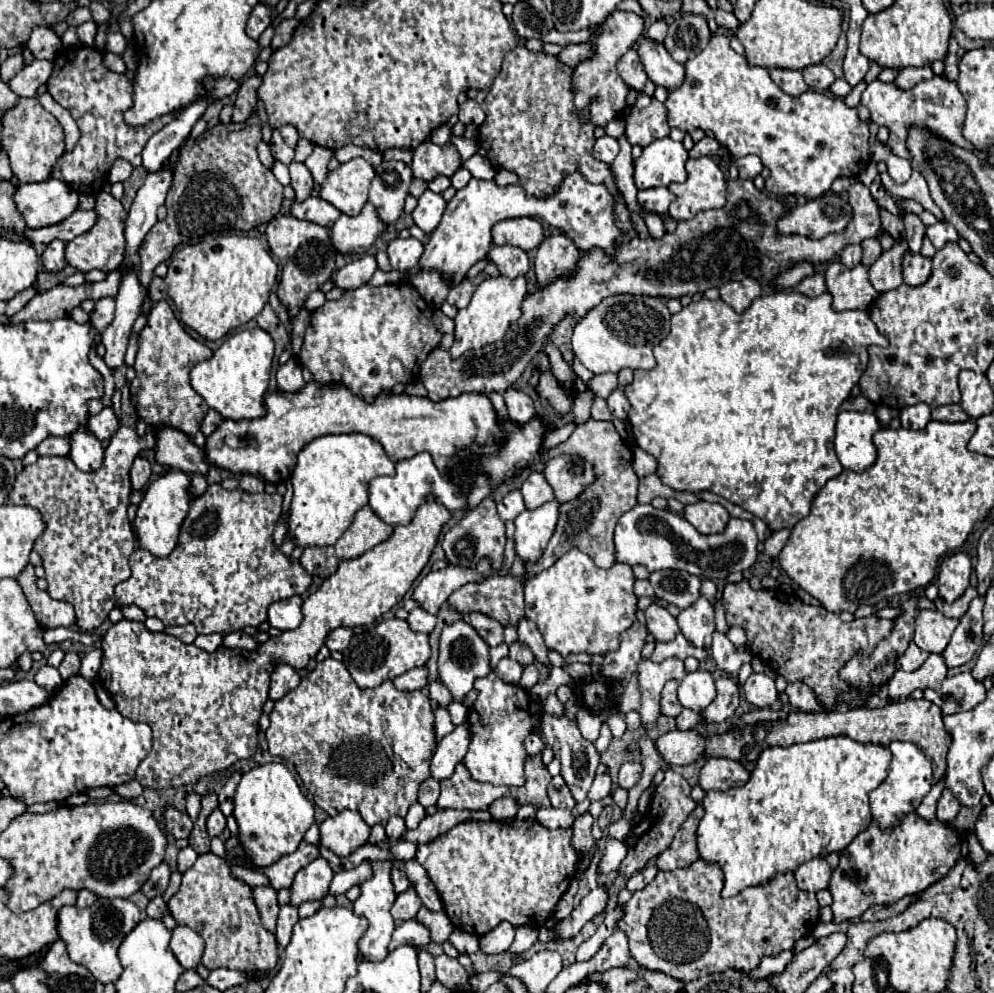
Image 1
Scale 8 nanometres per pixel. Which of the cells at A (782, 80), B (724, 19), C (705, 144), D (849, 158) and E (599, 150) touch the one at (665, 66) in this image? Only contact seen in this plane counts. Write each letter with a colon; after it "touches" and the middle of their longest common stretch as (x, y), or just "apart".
A: apart
B: apart
C: apart
D: touches (682, 80)
E: apart

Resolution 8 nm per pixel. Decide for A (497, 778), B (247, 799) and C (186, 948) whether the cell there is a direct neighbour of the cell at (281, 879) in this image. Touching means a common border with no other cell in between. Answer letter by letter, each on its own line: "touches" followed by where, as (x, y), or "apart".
A: apart
B: touches (281, 857)
C: apart

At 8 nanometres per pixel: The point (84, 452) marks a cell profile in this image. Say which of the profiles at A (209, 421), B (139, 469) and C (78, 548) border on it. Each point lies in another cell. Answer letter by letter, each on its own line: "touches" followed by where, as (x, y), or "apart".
A: apart
B: apart
C: touches (84, 470)

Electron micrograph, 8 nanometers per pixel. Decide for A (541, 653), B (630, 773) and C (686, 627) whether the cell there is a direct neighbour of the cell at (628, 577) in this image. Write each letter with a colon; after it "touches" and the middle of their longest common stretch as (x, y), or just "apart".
A: touches (539, 632)
B: apart
C: apart

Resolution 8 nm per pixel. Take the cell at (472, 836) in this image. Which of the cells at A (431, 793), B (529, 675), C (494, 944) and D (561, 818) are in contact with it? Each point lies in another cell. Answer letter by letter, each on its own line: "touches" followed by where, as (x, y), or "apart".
A: apart
B: apart
C: touches (497, 925)
D: touches (549, 827)

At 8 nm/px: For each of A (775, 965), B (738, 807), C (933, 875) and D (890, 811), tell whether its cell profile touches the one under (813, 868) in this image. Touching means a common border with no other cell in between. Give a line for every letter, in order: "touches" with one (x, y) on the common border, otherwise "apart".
A: apart
B: touches (807, 861)
C: touches (830, 878)
D: apart

